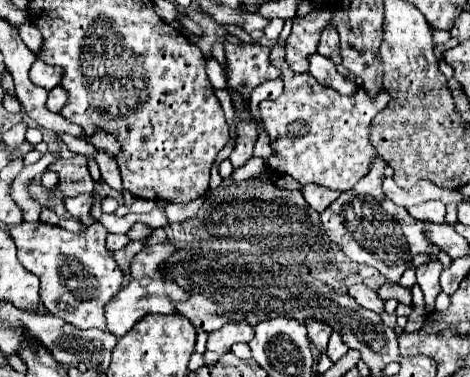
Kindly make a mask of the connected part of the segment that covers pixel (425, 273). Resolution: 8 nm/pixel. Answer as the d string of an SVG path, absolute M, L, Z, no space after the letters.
M438 261L420 265L420 267L416 269L418 285L420 285L422 293L424 293L424 299L426 299L426 311L428 311L428 313L434 311L434 299L436 299L436 295L442 291L442 289L440 289L440 283L438 283L440 273L442 273L442 265L440 265Z

